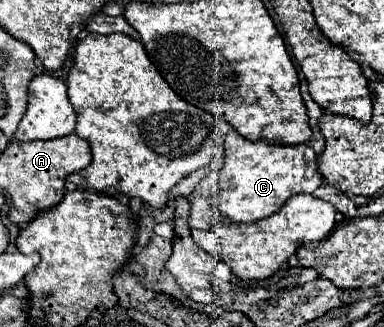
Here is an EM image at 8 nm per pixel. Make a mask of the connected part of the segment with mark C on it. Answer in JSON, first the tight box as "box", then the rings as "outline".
{"box":[189,131,321,229],"outline":[[[229,131],[225,135],[223,159],[225,159],[223,169],[217,173],[205,175],[191,195],[191,217],[189,217],[191,229],[211,229],[215,225],[217,215],[223,215],[231,223],[255,223],[259,219],[265,219],[277,213],[289,197],[297,193],[313,193],[321,185],[321,175],[315,163],[317,157],[309,145],[287,147],[287,145],[275,145],[275,143],[265,143],[265,141],[249,141],[241,137],[237,131]]]}

